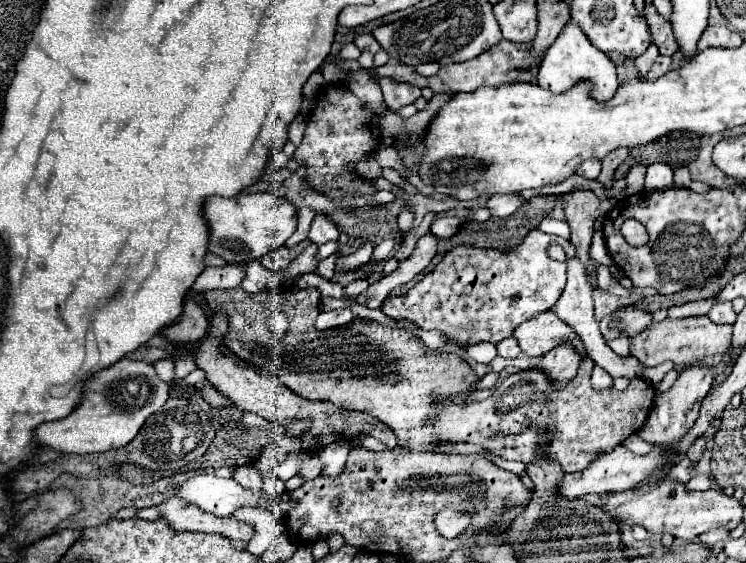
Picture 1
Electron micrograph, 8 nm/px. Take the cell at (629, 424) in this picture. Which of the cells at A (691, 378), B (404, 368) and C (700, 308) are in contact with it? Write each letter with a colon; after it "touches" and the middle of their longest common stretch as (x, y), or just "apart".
A: touches (648, 414)
B: touches (432, 426)
C: apart

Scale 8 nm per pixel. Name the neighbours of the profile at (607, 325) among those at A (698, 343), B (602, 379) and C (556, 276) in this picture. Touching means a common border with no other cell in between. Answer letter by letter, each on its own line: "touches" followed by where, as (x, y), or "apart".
A: touches (643, 330)
B: apart
C: apart

